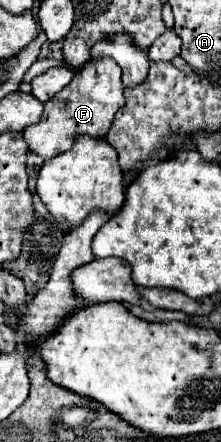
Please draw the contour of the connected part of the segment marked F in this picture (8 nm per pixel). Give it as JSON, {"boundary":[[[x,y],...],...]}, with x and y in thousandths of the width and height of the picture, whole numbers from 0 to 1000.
{"boundary":[[[416,133],[398,147],[335,165],[335,179],[199,238],[199,260],[172,278],[127,283],[100,305],[136,342],[190,360],[235,360],[290,342],[317,342],[344,310],[407,305],[471,314],[525,251],[561,238],[561,192],[543,156],[516,133]]]}

